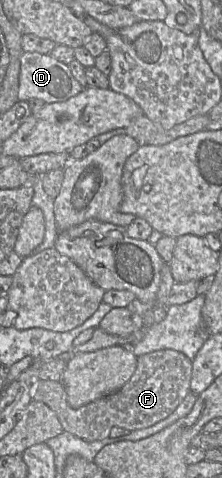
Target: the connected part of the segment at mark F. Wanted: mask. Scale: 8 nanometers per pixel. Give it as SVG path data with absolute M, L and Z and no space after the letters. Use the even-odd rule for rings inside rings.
M164 349L137 357L137 368L121 389L80 408L70 407L61 381L39 380L32 399L52 409L64 431L85 441L100 441L109 437L113 427L135 431L167 418L191 391L191 375L192 361L186 355L173 349Z

